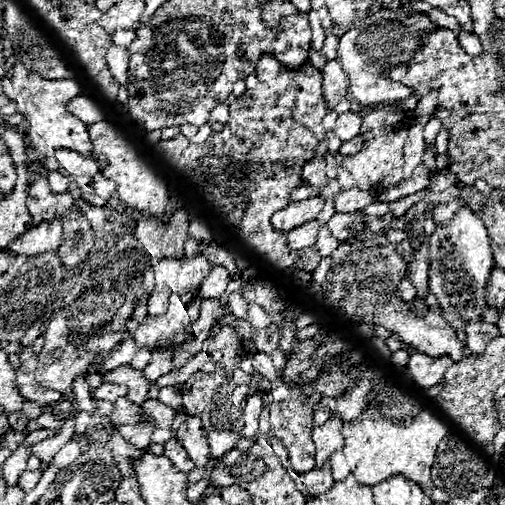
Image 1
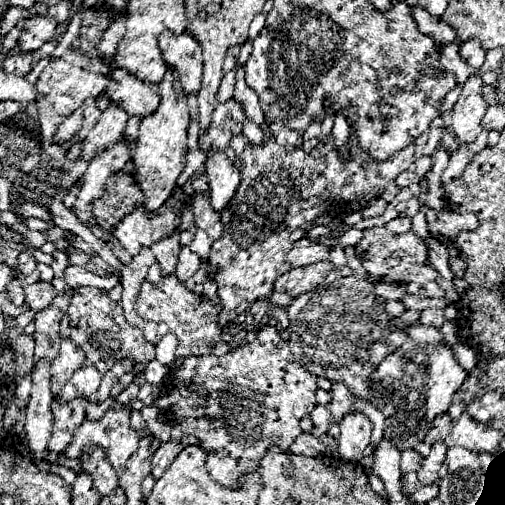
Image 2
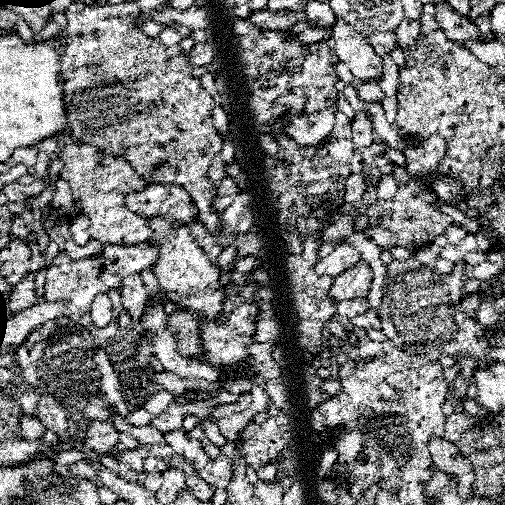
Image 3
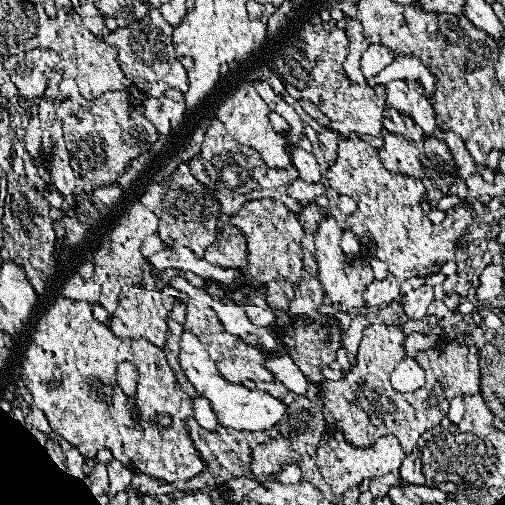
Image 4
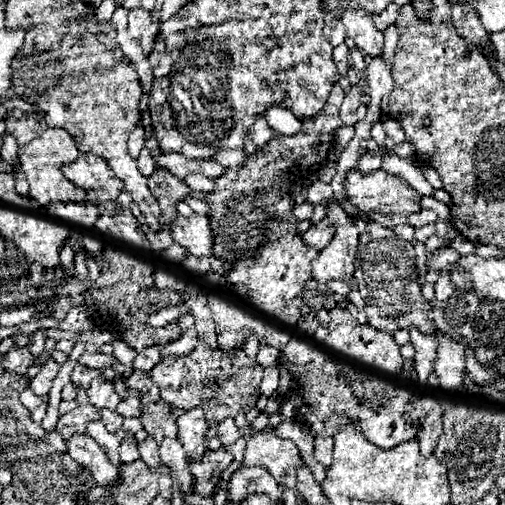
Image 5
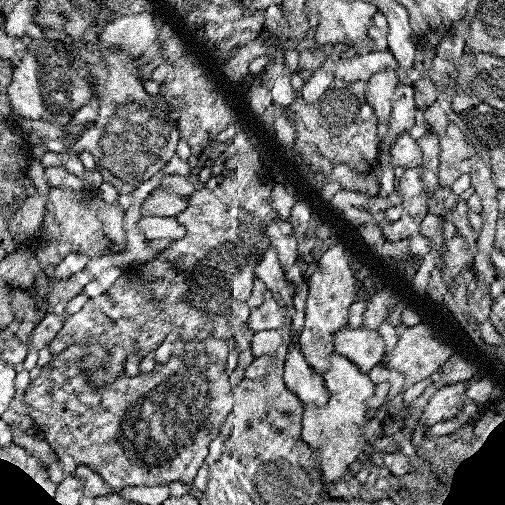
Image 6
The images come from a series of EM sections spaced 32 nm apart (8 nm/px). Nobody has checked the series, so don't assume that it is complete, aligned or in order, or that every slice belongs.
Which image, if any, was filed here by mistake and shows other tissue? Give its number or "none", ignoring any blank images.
4

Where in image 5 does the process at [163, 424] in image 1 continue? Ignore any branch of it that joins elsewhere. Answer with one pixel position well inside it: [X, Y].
[130, 408]

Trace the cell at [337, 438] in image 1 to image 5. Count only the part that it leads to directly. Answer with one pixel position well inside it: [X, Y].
[324, 445]

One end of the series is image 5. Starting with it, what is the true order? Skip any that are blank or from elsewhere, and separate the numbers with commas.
5, 2, 3, 6, 1

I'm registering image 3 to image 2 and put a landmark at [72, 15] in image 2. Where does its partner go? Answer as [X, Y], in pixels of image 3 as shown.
[33, 231]

